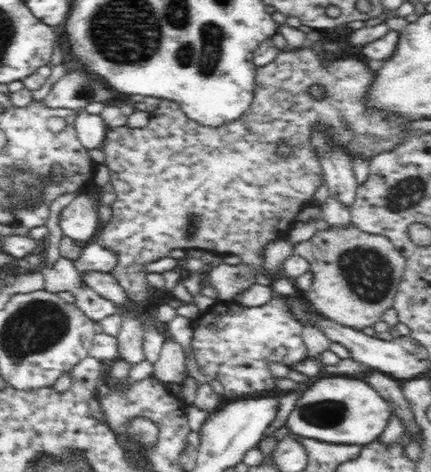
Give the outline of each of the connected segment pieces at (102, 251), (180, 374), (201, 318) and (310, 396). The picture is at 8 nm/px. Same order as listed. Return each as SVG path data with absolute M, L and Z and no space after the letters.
M86 243L80 247L77 257L73 260L73 267L83 278L88 272L110 273L116 264L113 252L98 243Z
M171 336L165 337L162 341L152 374L162 382L179 385L188 377L184 348Z
M274 296L262 306L242 306L234 302L215 301L195 319L191 319L190 352L198 372L218 380L226 398L240 398L275 389L270 364L294 366L308 358L302 341L304 326L289 313L285 302Z
M334 376L313 379L301 389L294 408L285 420L291 433L304 438L343 445L365 445L381 436L393 410L364 379Z

